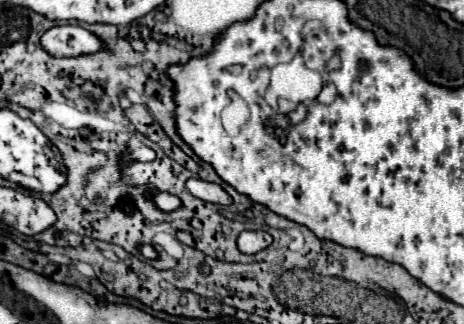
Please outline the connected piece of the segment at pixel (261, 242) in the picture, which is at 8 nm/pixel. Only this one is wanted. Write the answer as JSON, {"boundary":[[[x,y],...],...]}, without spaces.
{"boundary":[[[254,230],[254,232],[242,232],[238,236],[238,248],[244,254],[256,254],[264,248],[268,248],[272,244],[272,236],[268,232],[262,230]]]}

